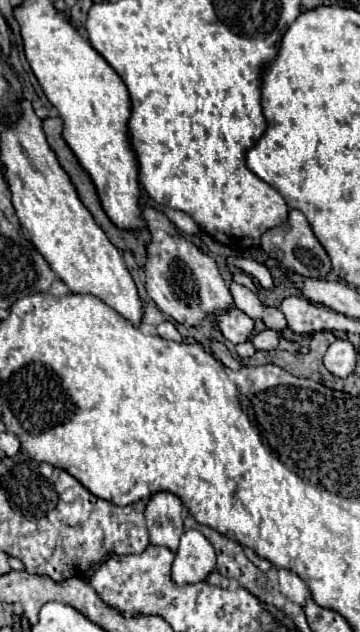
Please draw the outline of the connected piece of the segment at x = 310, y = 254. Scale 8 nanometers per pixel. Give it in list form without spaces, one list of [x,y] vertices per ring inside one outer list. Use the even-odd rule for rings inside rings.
[[[290,210],[290,212],[288,212],[288,220],[286,220],[284,224],[280,224],[280,226],[276,226],[276,228],[272,228],[272,230],[266,230],[266,232],[262,234],[262,238],[260,238],[260,246],[262,246],[262,250],[264,250],[268,256],[272,256],[272,258],[276,258],[276,260],[282,258],[282,266],[284,266],[284,268],[294,270],[294,272],[298,272],[298,274],[302,274],[302,276],[326,278],[326,276],[330,274],[330,270],[332,270],[330,258],[328,258],[326,250],[324,250],[322,244],[318,242],[318,238],[314,236],[314,232],[312,232],[306,216],[304,216],[300,210]]]

